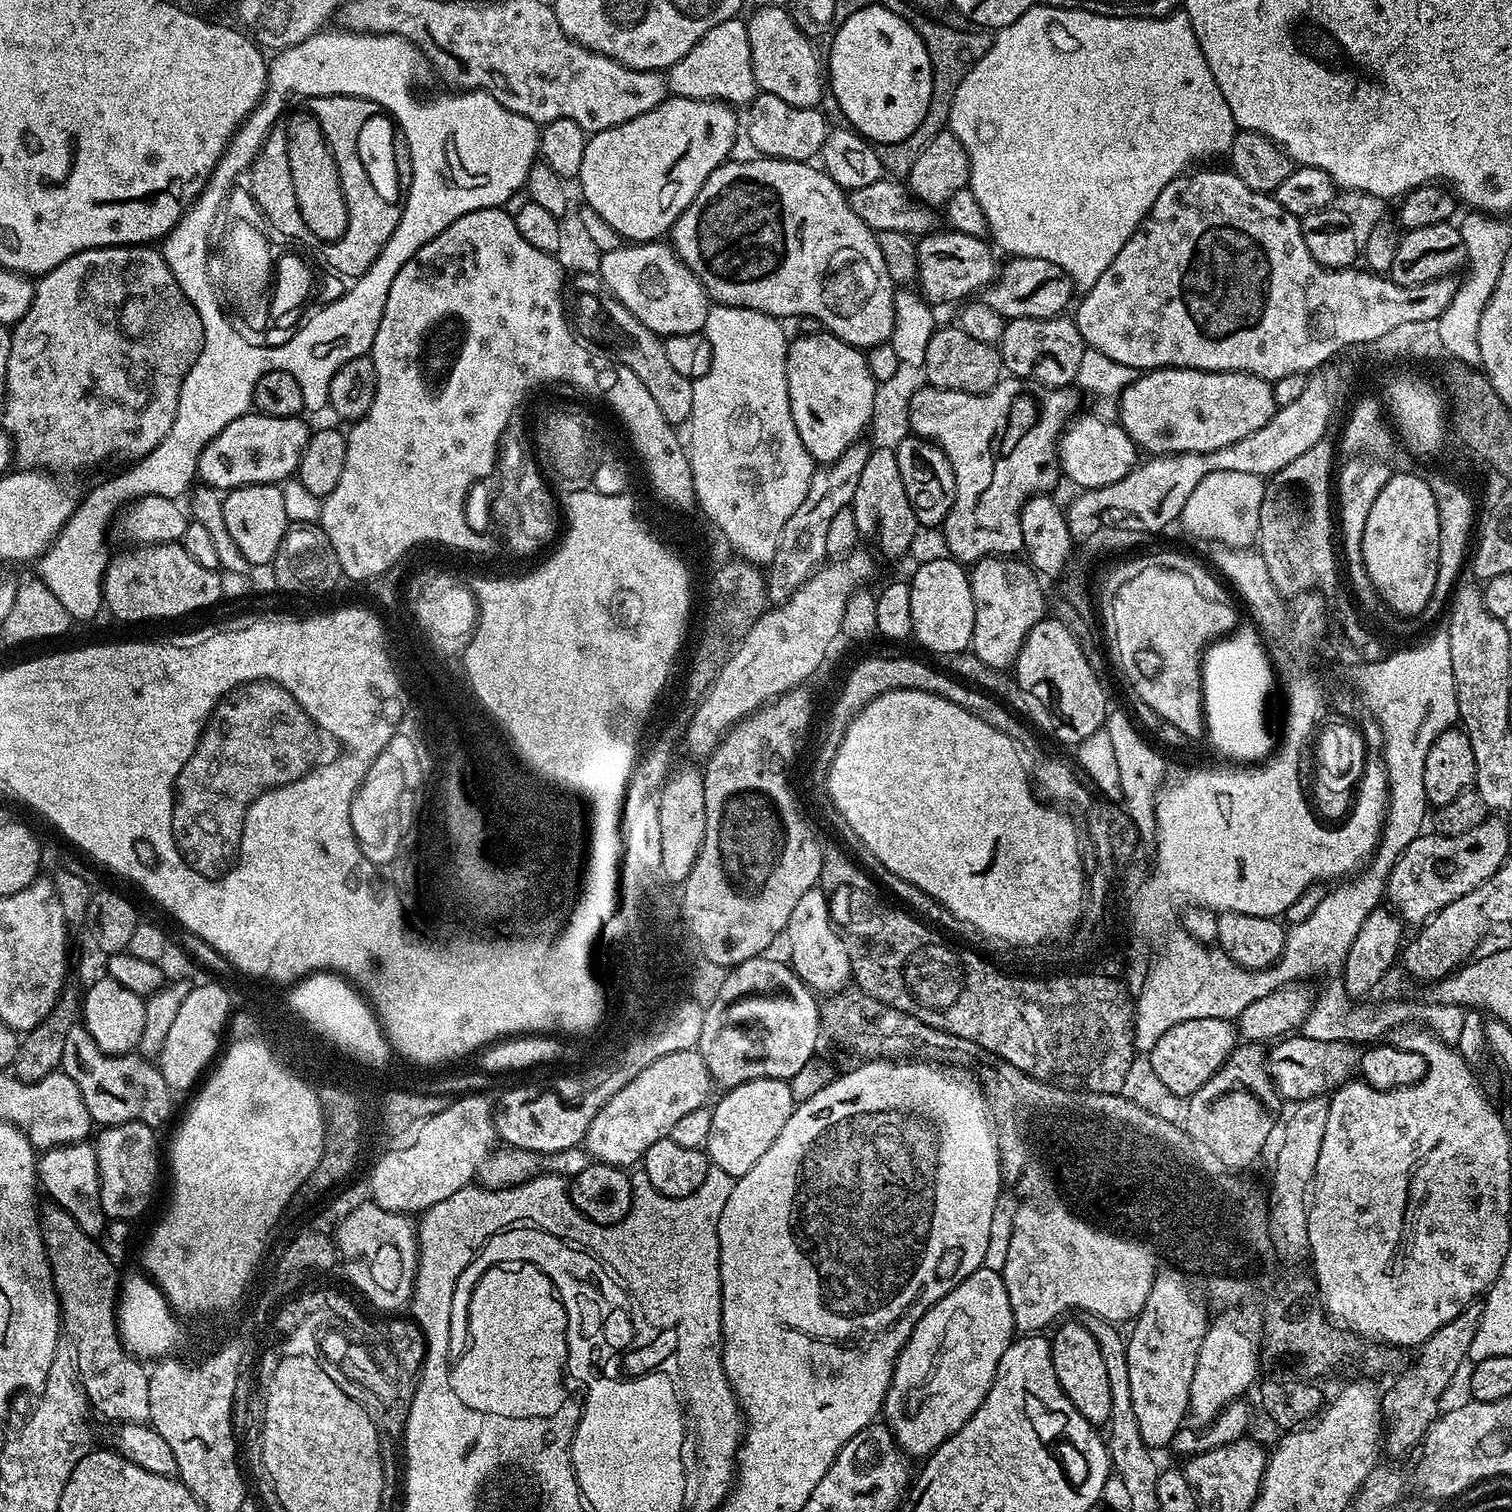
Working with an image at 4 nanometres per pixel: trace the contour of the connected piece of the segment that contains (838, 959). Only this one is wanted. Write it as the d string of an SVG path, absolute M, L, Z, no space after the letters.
M819 887L806 890L806 894L798 898L798 906L794 906L794 914L790 914L786 929L786 941L788 940L788 948L792 951L791 968L796 971L803 984L824 998L843 993L849 987L848 980L850 984L854 976L852 952L845 937L832 923L828 901L829 897Z

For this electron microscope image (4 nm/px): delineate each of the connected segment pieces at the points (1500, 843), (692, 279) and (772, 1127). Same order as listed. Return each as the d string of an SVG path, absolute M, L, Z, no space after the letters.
M1486 818L1474 830L1457 836L1421 834L1406 846L1388 876L1385 895L1405 923L1419 925L1455 898L1474 890L1497 872L1510 855L1508 828L1503 819Z
M628 242L609 252L601 252L598 275L600 283L607 288L611 296L622 302L622 306L626 306L626 310L630 310L630 314L634 314L634 318L638 318L638 322L642 322L642 326L646 326L646 330L650 330L655 336L667 338L678 334L703 332L710 307L708 292L667 243Z
M767 1076L727 1089L712 1108L710 1134L706 1145L706 1155L715 1167L727 1176L738 1178L770 1150L774 1138L782 1134L782 1126L790 1118L794 1107L793 1085L787 1080L775 1080Z

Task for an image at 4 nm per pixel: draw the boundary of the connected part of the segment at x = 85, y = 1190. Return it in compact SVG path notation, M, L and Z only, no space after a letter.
M91 1143L67 1144L41 1151L38 1156L38 1184L48 1191L55 1207L66 1210L86 1234L100 1238L106 1232L106 1217L102 1210L100 1191L98 1190L98 1164L96 1150Z

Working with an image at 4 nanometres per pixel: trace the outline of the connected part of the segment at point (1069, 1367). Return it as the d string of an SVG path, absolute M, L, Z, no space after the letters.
M1081 1322L1075 1324L1061 1323L1056 1333L1051 1333L1052 1361L1054 1374L1070 1402L1086 1418L1097 1426L1107 1425L1111 1412L1111 1398L1109 1379L1106 1376L1105 1363L1098 1348L1095 1336Z

